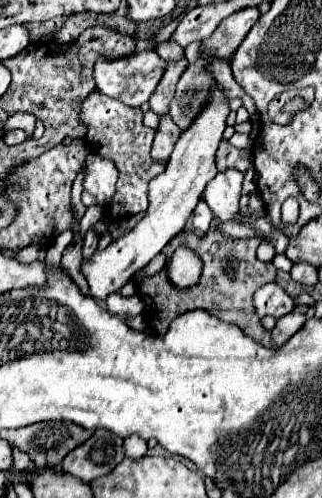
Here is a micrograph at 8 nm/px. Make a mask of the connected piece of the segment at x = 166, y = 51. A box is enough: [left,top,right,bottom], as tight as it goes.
[156,41,184,59]

